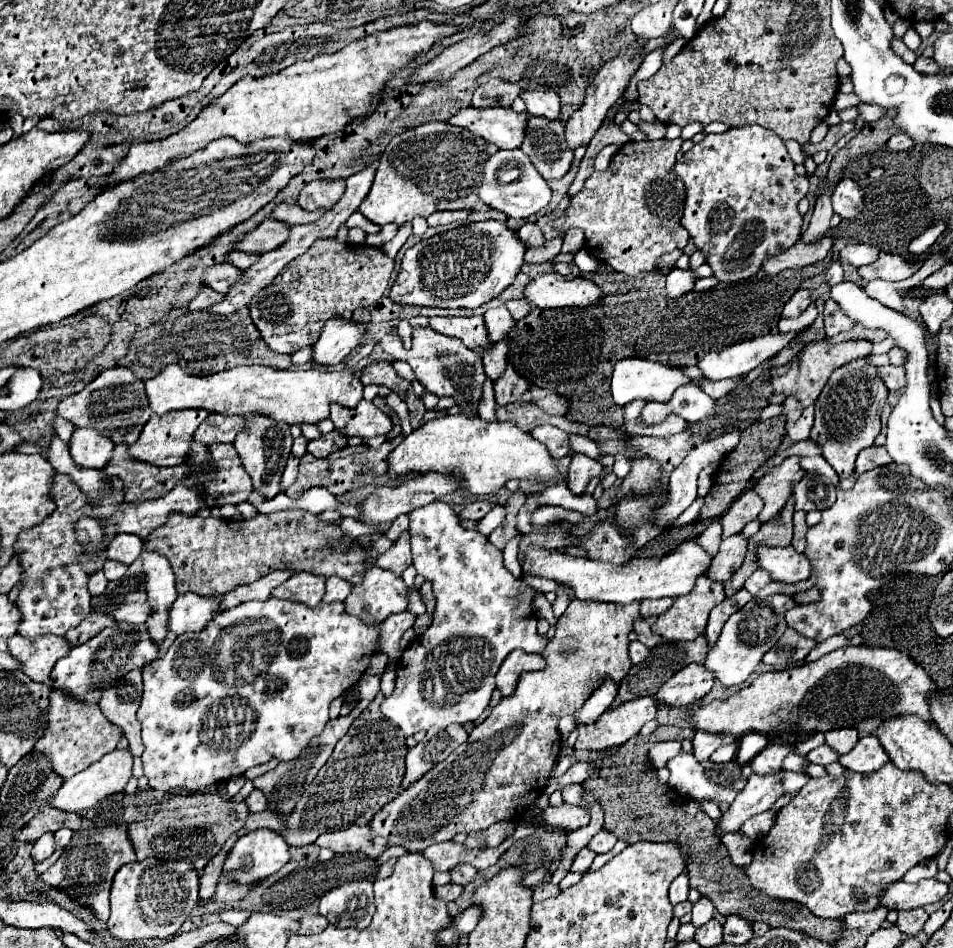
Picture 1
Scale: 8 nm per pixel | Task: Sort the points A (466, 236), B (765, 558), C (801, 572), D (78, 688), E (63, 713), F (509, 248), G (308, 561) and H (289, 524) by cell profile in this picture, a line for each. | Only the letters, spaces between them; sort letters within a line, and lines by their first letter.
A F
B C
D
E
G H

